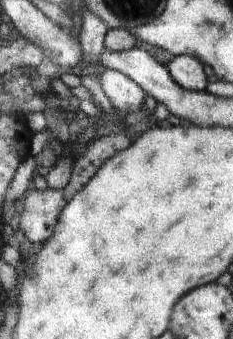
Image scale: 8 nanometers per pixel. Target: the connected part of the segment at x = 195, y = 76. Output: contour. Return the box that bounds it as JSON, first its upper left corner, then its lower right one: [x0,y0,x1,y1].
[168,54,210,91]

